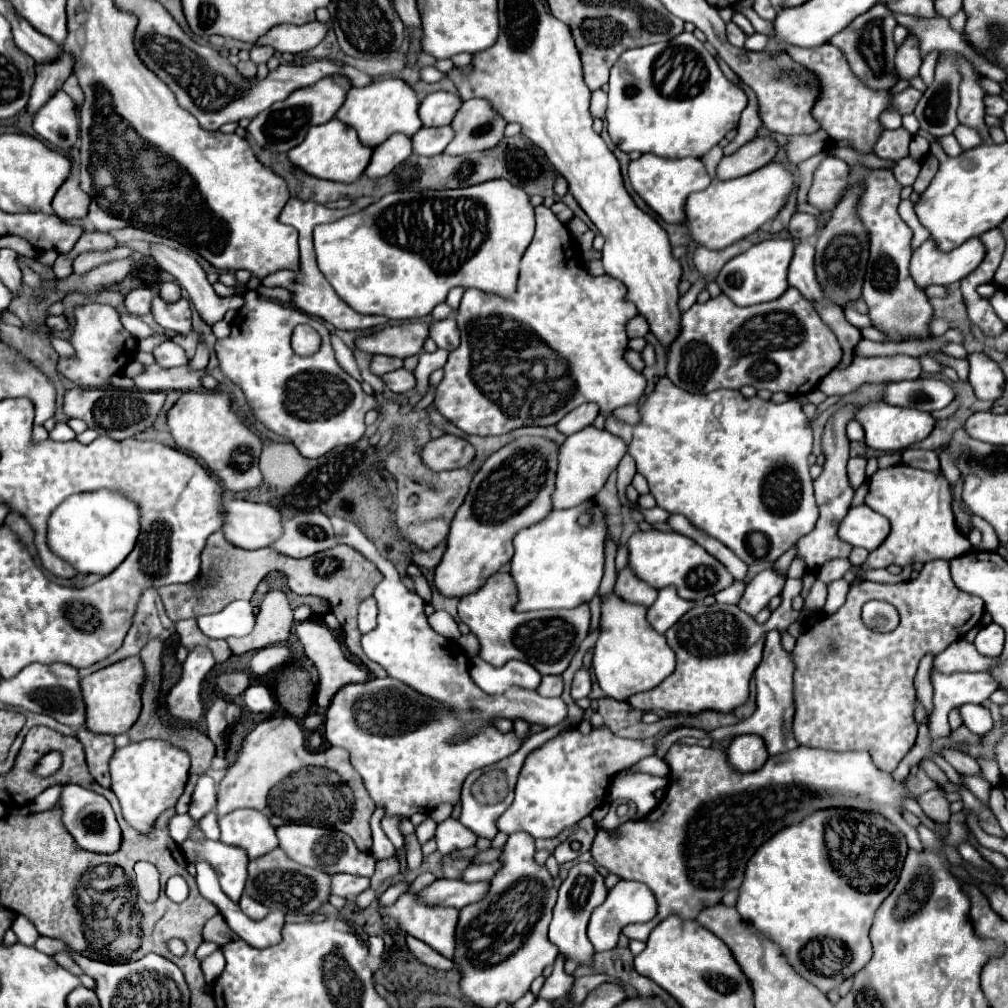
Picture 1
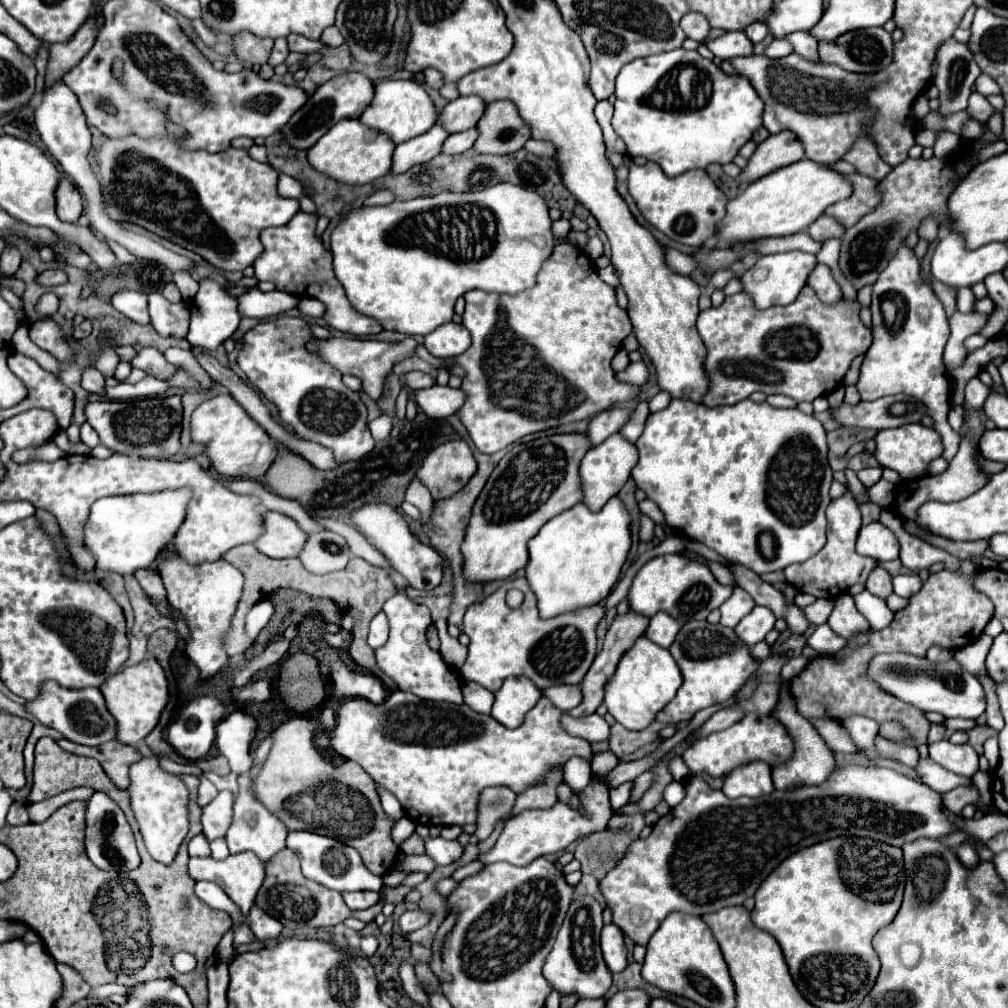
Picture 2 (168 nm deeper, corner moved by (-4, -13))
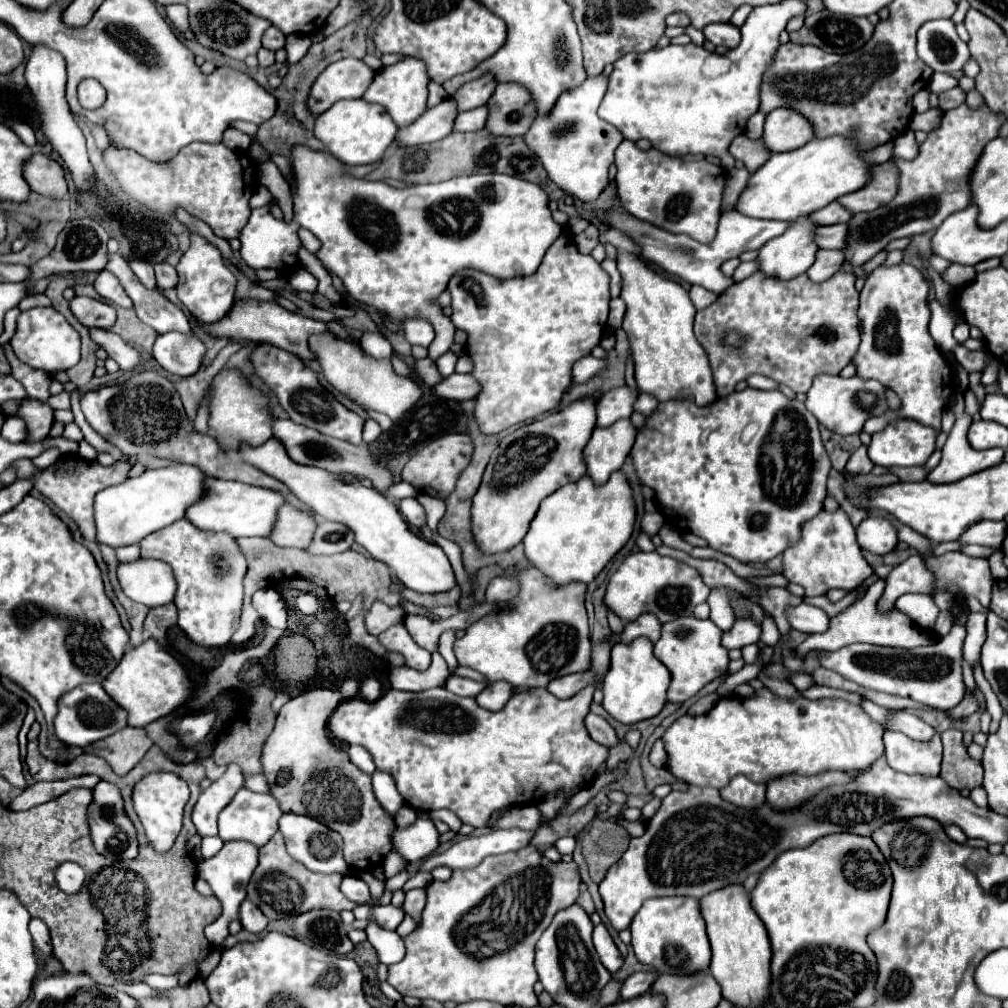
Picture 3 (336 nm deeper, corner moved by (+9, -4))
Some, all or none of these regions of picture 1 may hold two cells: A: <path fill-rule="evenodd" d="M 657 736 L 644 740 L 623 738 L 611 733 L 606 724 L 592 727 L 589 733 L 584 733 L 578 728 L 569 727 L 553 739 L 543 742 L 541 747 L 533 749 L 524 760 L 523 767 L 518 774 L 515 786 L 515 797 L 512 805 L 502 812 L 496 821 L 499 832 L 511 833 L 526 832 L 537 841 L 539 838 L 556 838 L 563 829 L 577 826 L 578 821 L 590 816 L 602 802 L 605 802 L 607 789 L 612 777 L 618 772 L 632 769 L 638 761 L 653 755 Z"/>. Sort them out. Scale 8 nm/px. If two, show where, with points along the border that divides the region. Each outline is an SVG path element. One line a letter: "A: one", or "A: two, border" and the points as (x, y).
A: one

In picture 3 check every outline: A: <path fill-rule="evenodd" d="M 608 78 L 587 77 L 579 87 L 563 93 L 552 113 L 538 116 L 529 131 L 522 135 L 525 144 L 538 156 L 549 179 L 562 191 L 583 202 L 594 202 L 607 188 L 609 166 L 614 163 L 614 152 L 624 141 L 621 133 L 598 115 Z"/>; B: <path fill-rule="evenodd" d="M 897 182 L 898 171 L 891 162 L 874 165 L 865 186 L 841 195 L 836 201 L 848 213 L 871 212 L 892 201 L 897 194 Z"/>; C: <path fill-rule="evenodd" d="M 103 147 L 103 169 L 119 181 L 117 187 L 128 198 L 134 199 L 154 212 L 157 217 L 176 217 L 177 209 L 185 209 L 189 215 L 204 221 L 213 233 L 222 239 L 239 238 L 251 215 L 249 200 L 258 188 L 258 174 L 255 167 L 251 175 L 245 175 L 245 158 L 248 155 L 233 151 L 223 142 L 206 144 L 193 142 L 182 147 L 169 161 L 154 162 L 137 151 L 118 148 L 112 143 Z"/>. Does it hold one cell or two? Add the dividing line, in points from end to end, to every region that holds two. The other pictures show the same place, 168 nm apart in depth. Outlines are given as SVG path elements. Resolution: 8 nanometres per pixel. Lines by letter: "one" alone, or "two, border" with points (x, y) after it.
A: one
B: one
C: one

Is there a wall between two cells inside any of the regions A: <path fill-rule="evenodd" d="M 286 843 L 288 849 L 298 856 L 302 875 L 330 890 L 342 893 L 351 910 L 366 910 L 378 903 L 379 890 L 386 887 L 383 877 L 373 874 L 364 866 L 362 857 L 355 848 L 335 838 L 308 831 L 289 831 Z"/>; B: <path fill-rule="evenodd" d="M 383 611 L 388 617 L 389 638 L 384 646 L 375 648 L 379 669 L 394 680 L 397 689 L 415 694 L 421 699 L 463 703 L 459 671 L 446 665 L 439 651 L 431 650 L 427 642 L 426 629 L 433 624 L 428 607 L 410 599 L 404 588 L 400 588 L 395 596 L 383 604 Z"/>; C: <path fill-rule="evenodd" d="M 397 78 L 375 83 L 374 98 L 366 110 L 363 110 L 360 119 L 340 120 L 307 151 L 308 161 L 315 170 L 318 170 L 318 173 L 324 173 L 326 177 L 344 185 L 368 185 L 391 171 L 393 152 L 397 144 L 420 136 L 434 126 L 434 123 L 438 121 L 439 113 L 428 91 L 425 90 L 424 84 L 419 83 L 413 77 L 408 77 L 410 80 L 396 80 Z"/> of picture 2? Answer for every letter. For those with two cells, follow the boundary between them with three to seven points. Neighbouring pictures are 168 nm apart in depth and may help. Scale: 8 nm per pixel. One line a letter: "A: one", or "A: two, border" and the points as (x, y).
A: two, border (378, 891), (350, 890), (342, 893)
B: one
C: two, border (358, 120), (371, 128), (384, 132), (396, 144)

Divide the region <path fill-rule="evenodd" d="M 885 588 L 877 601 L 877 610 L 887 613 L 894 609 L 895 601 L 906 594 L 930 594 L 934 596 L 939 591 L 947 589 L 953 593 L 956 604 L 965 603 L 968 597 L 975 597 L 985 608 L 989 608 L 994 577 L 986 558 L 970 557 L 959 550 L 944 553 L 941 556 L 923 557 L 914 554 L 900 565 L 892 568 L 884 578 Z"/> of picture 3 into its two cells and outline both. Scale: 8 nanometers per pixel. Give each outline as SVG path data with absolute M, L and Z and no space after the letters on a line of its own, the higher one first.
M957 550L941 556L927 555L924 560L928 572L934 577L934 587L930 595L934 596L939 591L947 589L953 593L956 604L965 603L968 597L975 597L983 607L989 608L994 577L986 558L970 557Z
M914 554L892 568L884 578L885 588L877 601L877 610L887 613L894 609L895 601L906 594L931 594L934 577L925 566L923 555Z

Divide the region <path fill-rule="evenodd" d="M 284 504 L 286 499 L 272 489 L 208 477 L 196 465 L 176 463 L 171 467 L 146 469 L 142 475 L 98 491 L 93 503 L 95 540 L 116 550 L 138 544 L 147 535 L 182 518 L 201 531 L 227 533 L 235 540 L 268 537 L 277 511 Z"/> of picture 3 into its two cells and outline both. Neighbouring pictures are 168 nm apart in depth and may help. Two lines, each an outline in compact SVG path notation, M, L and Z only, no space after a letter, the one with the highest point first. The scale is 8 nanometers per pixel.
M176 463L171 467L146 469L142 475L98 491L93 503L96 543L115 550L138 544L147 535L184 518L185 510L201 499L205 478L208 475L196 465Z
M205 478L201 499L185 510L184 519L201 531L227 533L234 539L240 537L268 537L279 507L286 504L281 494L272 489L255 487L240 481Z

